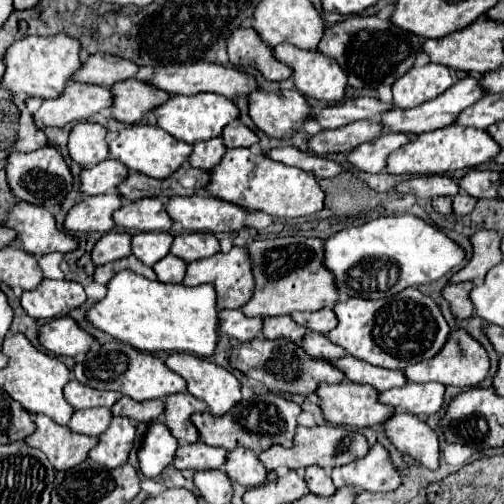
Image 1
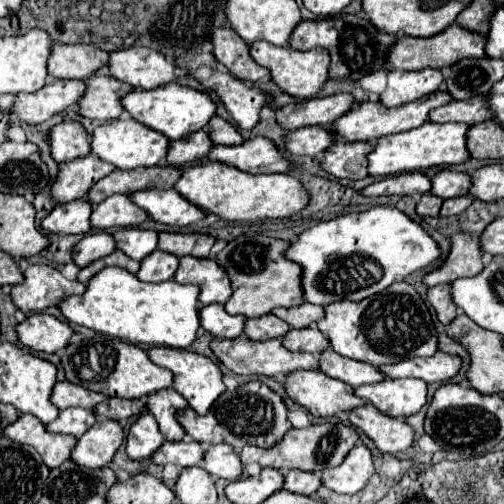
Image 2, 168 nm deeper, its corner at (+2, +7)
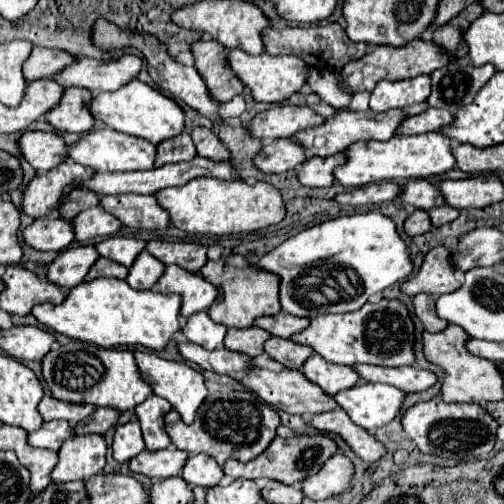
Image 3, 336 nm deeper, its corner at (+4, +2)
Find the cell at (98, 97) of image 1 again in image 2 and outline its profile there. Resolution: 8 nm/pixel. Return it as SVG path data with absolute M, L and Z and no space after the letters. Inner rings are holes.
M53 80L35 94L19 94L11 112L17 112L21 122L41 124L75 106L83 98L85 88L85 82L81 80Z

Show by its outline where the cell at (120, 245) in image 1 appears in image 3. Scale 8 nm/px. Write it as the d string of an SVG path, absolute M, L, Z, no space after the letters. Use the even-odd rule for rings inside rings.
M79 245L79 247L69 247L61 251L49 265L47 265L47 281L71 289L79 283L83 283L87 271L93 267L93 263L99 259L97 249L93 245Z

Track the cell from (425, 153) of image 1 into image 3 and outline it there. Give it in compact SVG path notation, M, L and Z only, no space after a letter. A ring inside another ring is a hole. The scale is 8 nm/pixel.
M425 133L411 137L391 137L389 141L357 141L345 151L345 165L333 171L333 177L343 187L361 187L377 181L391 179L425 179L431 175L445 173L455 167L449 139L441 133Z

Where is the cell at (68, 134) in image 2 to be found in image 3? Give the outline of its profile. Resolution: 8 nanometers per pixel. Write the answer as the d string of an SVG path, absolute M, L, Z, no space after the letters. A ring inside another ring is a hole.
M25 131L19 137L19 149L23 159L37 171L49 171L65 161L67 157L67 145L57 133L45 133L45 131Z

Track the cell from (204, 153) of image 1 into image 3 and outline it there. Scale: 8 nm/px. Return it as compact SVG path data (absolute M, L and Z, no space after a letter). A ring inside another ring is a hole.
M183 131L177 137L171 137L169 141L161 141L157 145L157 157L155 167L161 167L165 163L179 163L179 161L191 161L195 157L195 145L191 141L191 135Z

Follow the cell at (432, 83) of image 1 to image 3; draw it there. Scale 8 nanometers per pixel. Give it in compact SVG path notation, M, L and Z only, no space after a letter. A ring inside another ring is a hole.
M419 75L403 81L379 81L371 93L369 107L375 113L389 109L403 109L413 103L421 103L429 97L431 79L429 75Z

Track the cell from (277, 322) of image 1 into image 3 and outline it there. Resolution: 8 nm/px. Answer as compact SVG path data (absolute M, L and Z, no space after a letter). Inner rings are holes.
M247 327L247 329L227 329L223 347L229 351L245 353L247 357L257 357L263 353L263 343L267 341L269 333L265 333L259 327Z

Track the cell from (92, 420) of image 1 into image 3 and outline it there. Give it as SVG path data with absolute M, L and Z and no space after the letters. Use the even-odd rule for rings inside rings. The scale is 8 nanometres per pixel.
M49 421L49 423L43 423L37 431L29 433L27 441L33 447L57 451L61 447L61 443L69 437L73 437L73 429L67 421Z

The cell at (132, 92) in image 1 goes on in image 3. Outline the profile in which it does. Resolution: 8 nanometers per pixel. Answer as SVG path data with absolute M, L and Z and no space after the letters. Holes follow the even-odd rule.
M81 87L65 89L61 101L45 115L45 121L59 133L87 133L93 129L93 115L89 111L91 93Z

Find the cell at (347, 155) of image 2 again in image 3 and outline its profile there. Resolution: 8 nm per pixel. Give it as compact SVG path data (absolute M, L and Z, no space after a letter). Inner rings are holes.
M337 153L333 157L311 157L303 161L303 165L297 171L297 179L301 185L307 187L331 187L333 185L333 169L343 165L345 155Z

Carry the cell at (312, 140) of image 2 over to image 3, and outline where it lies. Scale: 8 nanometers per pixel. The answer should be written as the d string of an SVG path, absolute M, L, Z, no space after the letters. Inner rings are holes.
M277 139L253 157L253 165L263 173L285 173L297 169L305 161L305 149L293 139Z

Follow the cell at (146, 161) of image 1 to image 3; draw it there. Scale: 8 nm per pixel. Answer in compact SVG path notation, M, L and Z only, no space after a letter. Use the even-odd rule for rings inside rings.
M97 129L85 133L77 143L69 147L67 157L83 167L91 167L95 171L139 171L139 169L153 169L155 147L133 135L117 133L113 129Z

